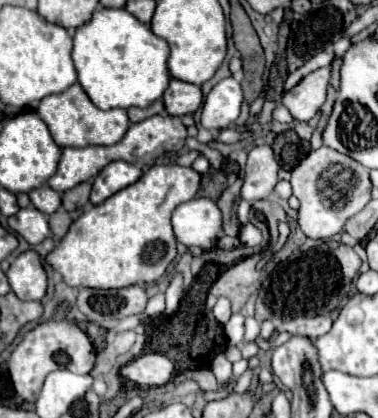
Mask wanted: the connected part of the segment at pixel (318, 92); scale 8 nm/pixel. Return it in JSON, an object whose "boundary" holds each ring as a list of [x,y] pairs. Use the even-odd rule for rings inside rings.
{"boundary":[[[330,67],[312,71],[292,91],[282,95],[282,105],[292,113],[296,121],[310,121],[326,101],[328,79]]]}

